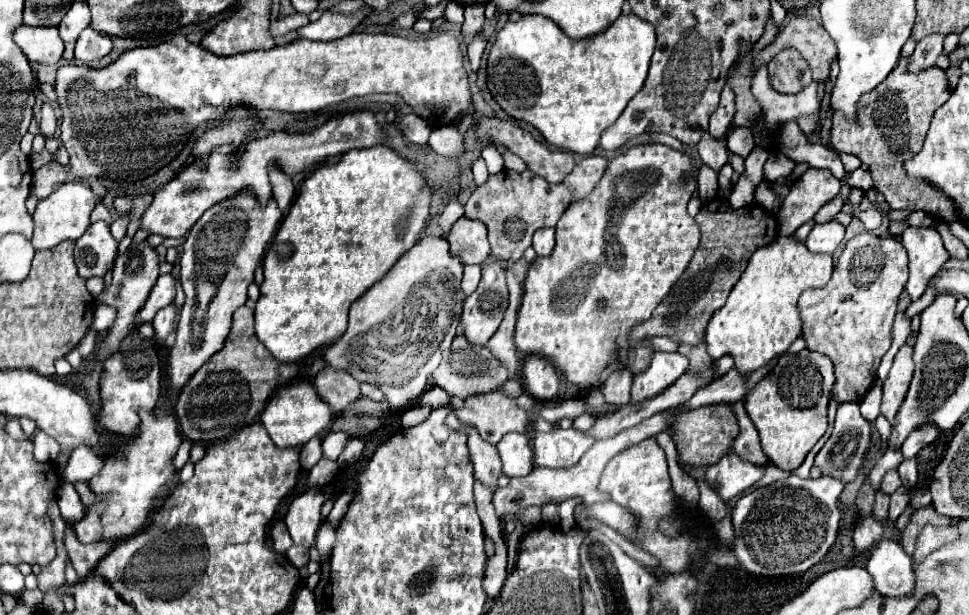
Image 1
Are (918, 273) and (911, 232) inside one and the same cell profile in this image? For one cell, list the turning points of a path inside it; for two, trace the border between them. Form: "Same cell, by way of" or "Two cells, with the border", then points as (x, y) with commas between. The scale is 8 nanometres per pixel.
Same cell, by way of (916, 272), (922, 259)

